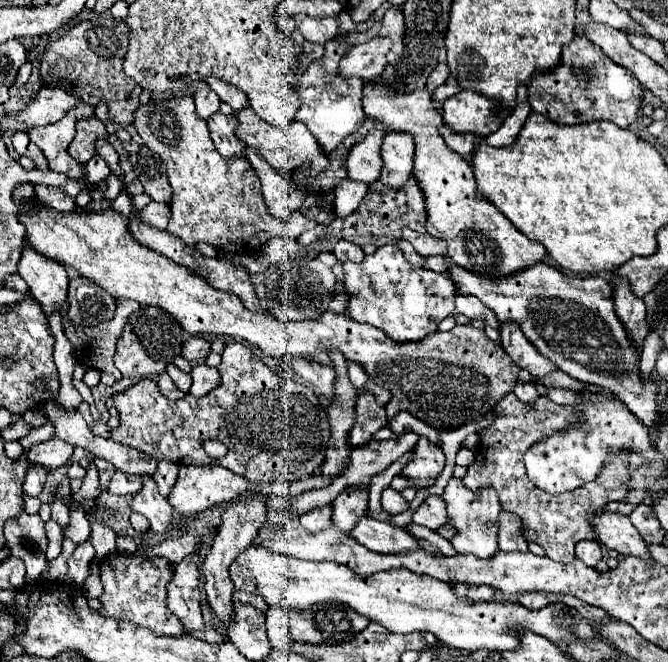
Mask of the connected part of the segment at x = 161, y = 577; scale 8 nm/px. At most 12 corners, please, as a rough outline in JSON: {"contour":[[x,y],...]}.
{"contour":[[164,557],[100,561],[102,617],[182,635],[166,607]]}

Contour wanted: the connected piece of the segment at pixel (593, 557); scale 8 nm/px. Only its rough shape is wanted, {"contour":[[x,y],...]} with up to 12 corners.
{"contour":[[594,539],[576,545],[576,557],[588,567],[602,559],[602,545]]}

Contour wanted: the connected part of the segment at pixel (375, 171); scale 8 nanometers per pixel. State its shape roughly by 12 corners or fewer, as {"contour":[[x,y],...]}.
{"contour":[[380,127],[348,153],[348,177],[374,183],[380,177]]}

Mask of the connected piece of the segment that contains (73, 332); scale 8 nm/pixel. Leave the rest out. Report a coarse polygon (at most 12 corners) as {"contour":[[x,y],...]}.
{"contour":[[116,299],[114,317],[94,327],[62,319],[78,363],[122,379],[116,341],[140,303]]}

